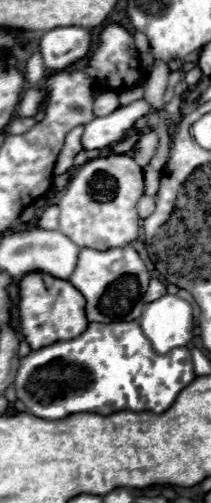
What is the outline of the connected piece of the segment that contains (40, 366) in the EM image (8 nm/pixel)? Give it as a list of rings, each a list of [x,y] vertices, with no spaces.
[[[138,321],[90,323],[76,339],[56,341],[22,357],[16,397],[28,413],[42,419],[62,419],[84,411],[110,415],[124,409],[164,413],[194,377],[190,349],[178,347],[168,355],[156,355]]]

